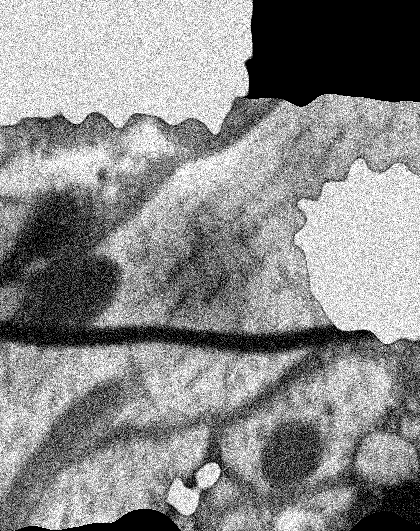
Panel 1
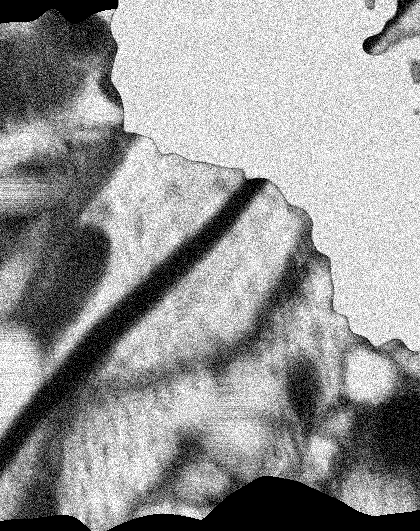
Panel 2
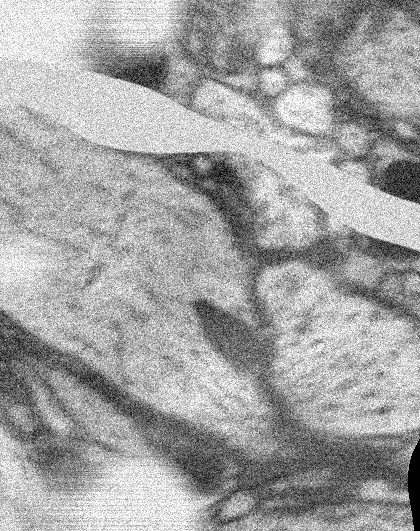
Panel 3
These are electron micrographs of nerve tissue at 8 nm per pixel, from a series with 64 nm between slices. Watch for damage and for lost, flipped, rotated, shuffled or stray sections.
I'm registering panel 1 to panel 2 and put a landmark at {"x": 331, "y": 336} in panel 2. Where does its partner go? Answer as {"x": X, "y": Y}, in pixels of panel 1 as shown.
{"x": 346, "y": 415}

